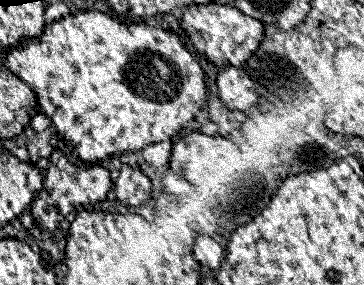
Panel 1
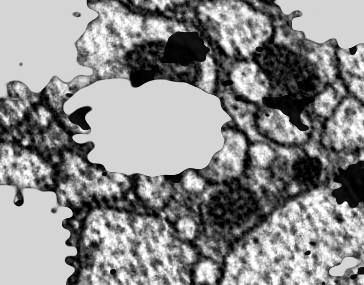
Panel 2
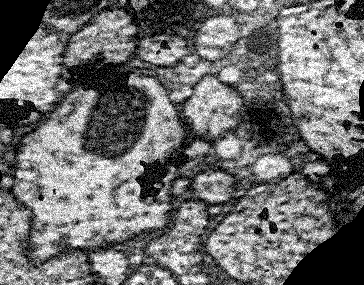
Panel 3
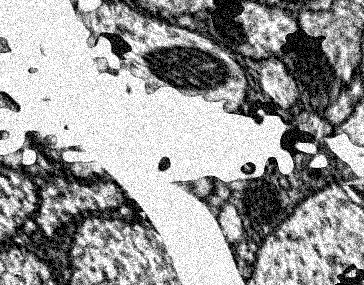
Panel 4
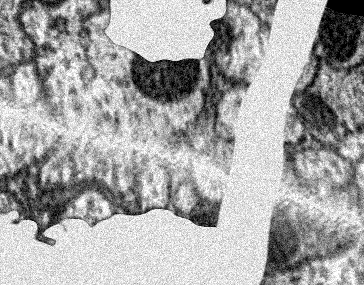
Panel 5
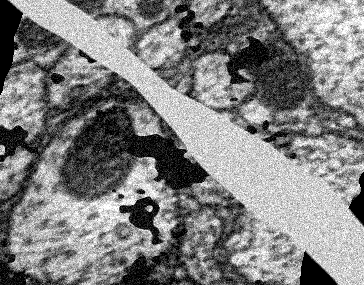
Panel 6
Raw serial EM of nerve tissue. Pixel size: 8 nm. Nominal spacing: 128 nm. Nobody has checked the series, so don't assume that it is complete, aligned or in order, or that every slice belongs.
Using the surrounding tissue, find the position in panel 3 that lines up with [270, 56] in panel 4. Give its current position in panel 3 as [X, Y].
[139, 41]

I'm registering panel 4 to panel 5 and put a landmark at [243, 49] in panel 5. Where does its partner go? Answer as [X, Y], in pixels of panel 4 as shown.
[261, 37]

